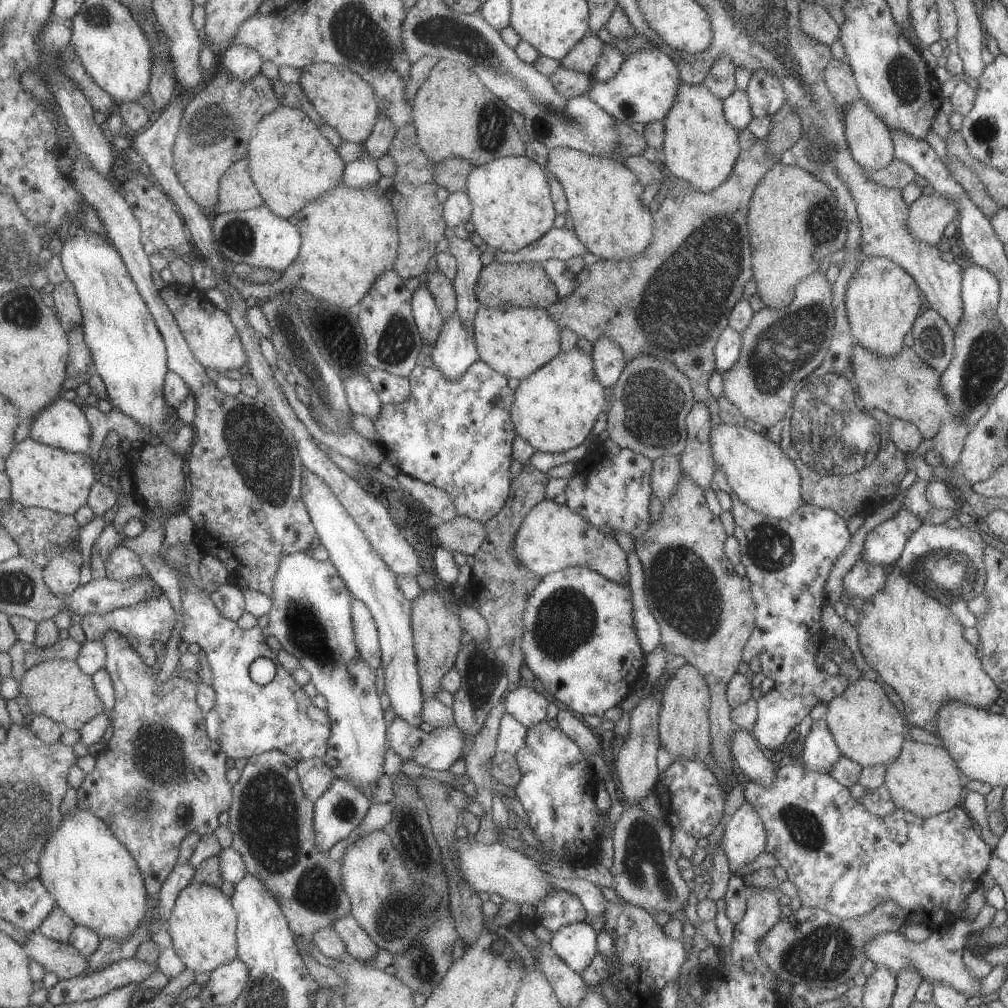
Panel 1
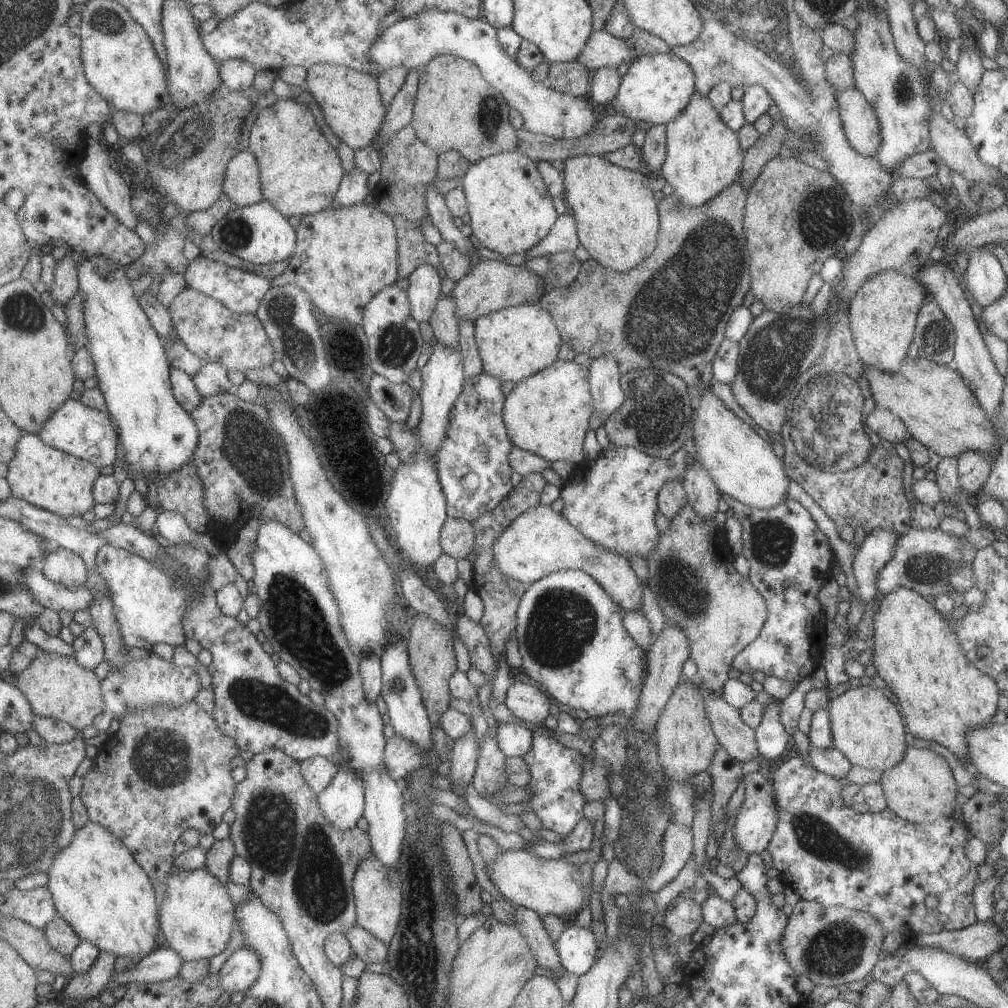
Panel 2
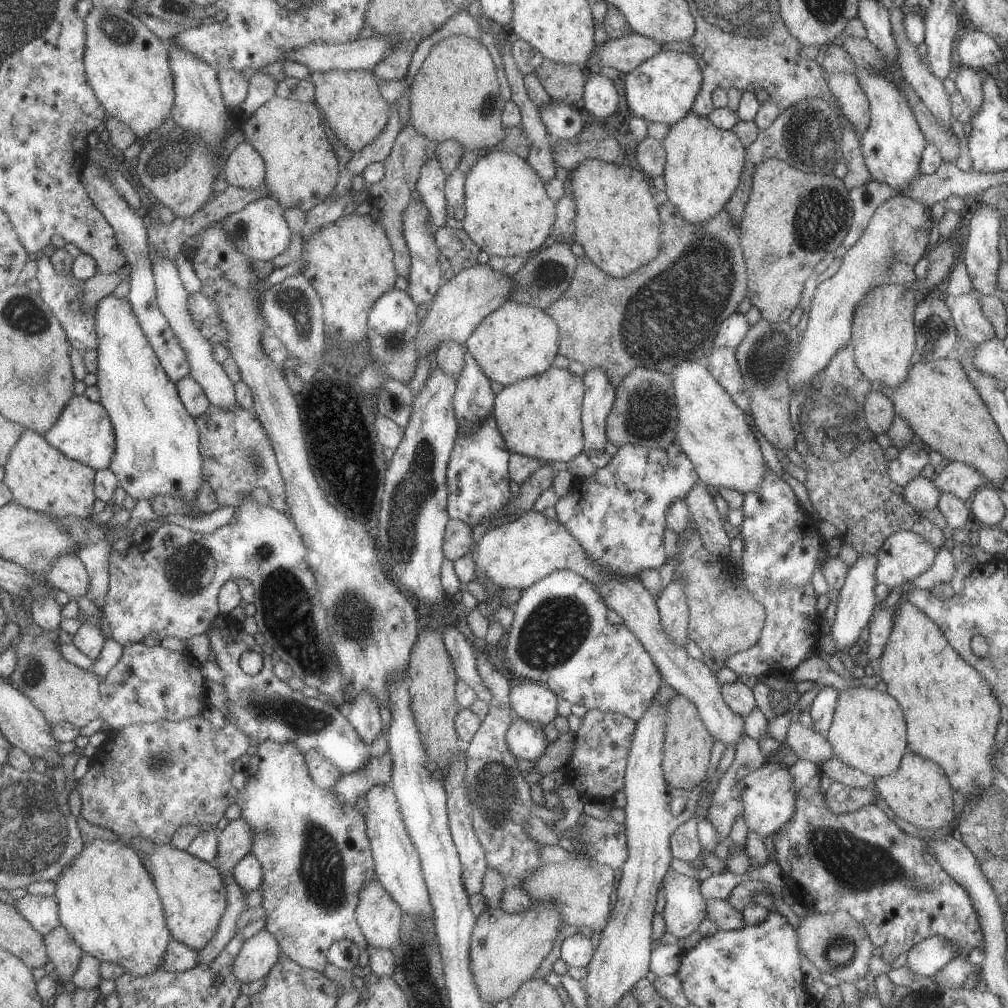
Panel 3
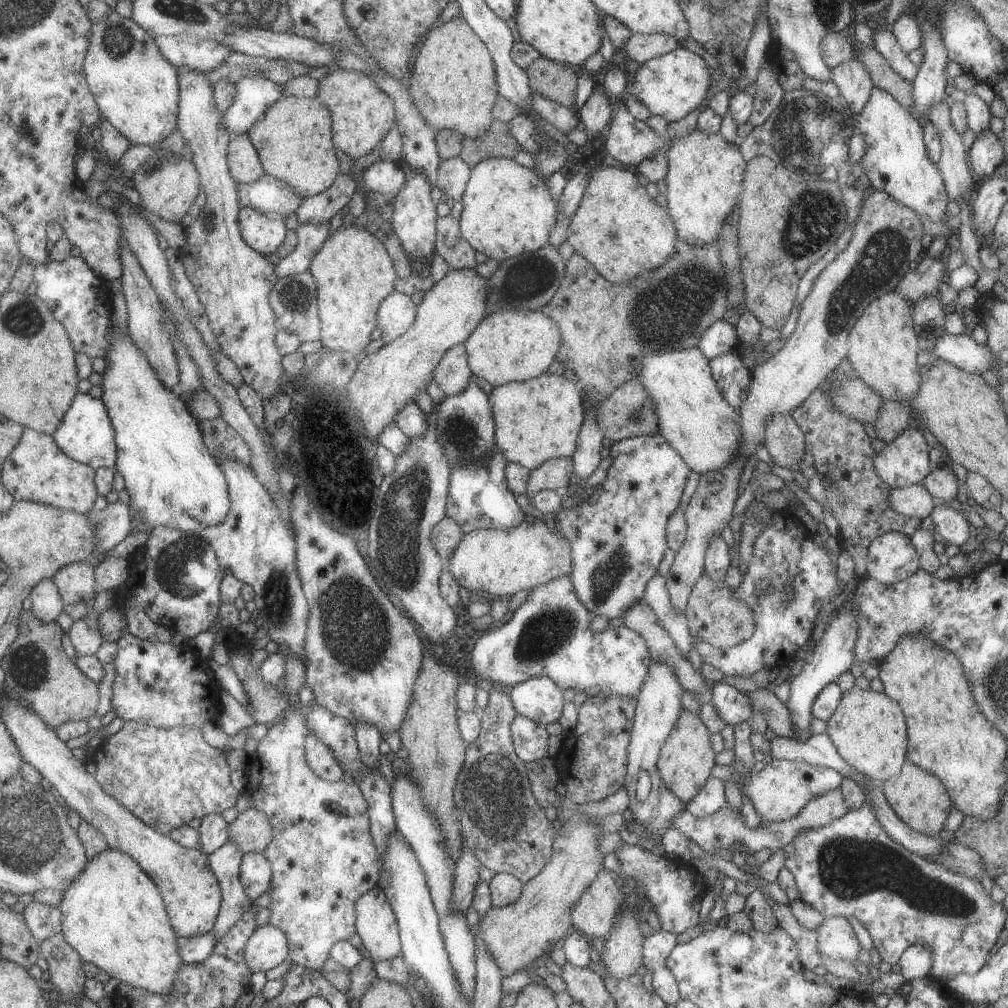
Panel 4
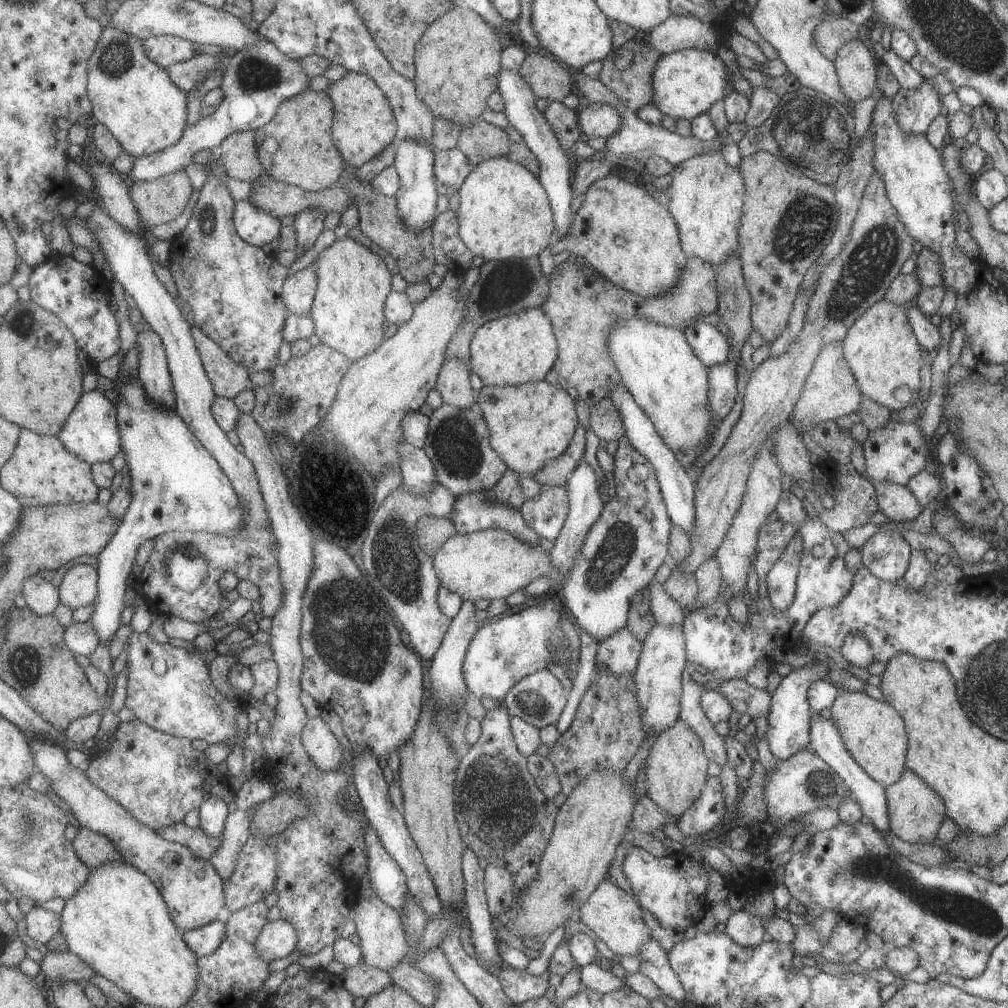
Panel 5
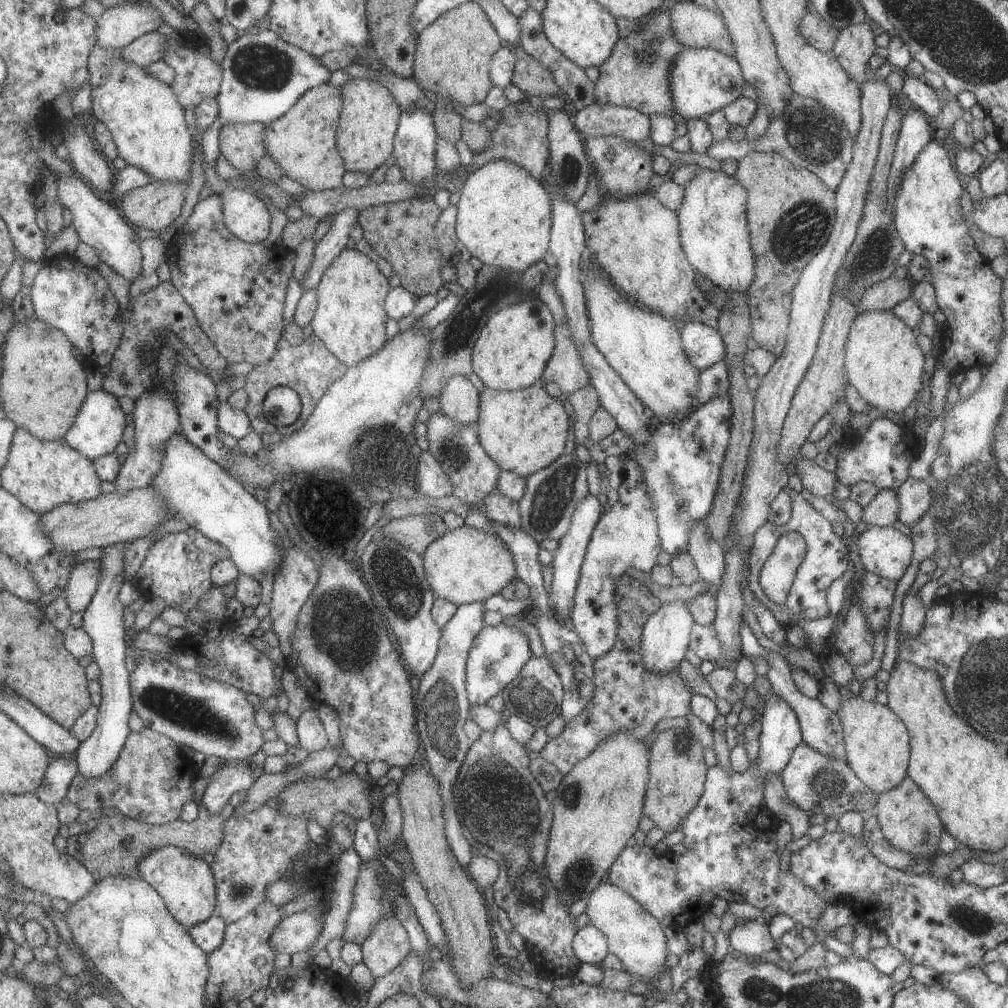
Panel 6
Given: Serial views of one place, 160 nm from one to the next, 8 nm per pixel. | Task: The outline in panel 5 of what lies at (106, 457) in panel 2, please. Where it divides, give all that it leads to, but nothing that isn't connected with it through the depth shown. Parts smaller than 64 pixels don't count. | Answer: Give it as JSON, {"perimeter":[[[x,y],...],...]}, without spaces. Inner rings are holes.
{"perimeter":[[[101,389],[85,391],[80,403],[69,415],[64,430],[58,436],[69,452],[75,453],[89,464],[111,462],[122,451],[122,436],[118,420],[118,408]]]}

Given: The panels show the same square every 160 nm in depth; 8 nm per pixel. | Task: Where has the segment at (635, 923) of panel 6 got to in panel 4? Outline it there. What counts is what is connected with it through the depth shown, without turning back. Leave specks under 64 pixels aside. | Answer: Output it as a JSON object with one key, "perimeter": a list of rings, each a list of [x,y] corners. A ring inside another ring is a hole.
{"perimeter":[[[601,866],[591,884],[573,905],[570,916],[572,929],[581,931],[588,938],[605,938],[608,935],[624,897],[623,890],[617,887],[614,877],[613,873]]]}

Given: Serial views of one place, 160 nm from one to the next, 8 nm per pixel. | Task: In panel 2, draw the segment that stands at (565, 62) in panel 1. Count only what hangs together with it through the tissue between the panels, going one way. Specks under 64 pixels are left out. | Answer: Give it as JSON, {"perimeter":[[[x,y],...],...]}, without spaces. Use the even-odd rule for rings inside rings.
{"perimeter":[[[601,29],[591,31],[576,59],[592,73],[601,67],[616,68],[621,62],[631,62],[639,53],[629,50],[623,39],[615,38]]]}

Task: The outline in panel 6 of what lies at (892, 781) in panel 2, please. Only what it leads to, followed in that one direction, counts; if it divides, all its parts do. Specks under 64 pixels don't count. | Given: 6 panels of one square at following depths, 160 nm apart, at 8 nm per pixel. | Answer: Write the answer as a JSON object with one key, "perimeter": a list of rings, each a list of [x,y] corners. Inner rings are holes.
{"perimeter":[[[907,774],[895,788],[877,794],[875,808],[875,818],[880,824],[880,831],[893,848],[911,855],[916,862],[931,860],[939,852],[938,844],[944,830],[943,823],[939,820],[933,803]]]}

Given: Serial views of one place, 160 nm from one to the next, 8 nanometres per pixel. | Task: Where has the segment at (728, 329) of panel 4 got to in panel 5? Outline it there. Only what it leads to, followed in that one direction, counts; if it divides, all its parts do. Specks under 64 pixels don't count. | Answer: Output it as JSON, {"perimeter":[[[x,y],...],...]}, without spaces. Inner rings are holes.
{"perimeter":[[[695,323],[683,332],[693,354],[707,367],[721,364],[729,358],[730,344],[726,336],[709,323]]]}

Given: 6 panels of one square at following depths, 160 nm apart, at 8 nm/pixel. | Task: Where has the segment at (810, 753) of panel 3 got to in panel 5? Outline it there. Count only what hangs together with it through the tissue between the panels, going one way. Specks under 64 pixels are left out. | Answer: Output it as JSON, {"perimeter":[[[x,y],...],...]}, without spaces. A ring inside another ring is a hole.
{"perimeter":[[[727,679],[722,681],[717,690],[728,700],[731,707],[739,714],[767,716],[771,697],[766,690],[747,684],[743,679]]]}

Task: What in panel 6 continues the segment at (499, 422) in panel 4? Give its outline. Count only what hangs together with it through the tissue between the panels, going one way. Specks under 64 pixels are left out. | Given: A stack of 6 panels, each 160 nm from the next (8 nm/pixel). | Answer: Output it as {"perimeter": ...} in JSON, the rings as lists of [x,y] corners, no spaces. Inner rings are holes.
{"perimeter":[[[537,382],[514,391],[484,387],[478,391],[478,401],[479,444],[502,471],[526,477],[564,456],[569,418],[562,402],[551,396],[543,384]]]}

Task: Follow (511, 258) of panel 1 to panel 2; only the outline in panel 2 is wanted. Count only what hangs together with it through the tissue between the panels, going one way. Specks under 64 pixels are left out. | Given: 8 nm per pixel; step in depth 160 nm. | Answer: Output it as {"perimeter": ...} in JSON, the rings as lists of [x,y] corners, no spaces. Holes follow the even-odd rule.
{"perimeter":[[[565,213],[558,216],[547,236],[542,238],[534,247],[529,248],[525,254],[525,260],[537,257],[549,257],[560,252],[573,252],[579,246],[576,235],[576,222],[572,216]]]}

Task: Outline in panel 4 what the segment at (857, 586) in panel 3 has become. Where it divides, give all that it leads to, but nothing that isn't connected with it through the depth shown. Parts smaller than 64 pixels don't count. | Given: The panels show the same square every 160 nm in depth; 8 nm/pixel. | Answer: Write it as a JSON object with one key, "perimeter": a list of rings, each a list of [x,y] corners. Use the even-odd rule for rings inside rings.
{"perimeter":[[[849,605],[841,607],[836,612],[836,614],[834,614],[833,618],[828,622],[827,628],[822,633],[822,637],[816,643],[813,652],[811,652],[811,660],[809,660],[809,662],[807,660],[799,674],[791,676],[788,679],[790,695],[788,702],[785,703],[785,706],[789,709],[790,721],[793,721],[794,724],[794,733],[796,736],[793,739],[797,739],[798,741],[803,742],[809,738],[809,721],[812,719],[811,705],[815,700],[815,697],[826,684],[837,682],[838,676],[842,672],[845,672],[847,669],[849,669],[849,666],[851,666],[851,664],[854,662],[853,647],[857,638],[857,616],[858,614]]]}

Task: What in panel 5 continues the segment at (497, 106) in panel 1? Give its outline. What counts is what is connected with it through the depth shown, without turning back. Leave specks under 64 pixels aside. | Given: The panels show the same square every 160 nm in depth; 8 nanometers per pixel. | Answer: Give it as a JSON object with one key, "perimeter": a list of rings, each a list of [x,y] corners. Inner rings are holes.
{"perimeter":[[[461,4],[453,5],[445,14],[442,14],[441,17],[437,17],[431,24],[429,24],[415,45],[414,77],[412,78],[412,81],[414,82],[414,87],[419,100],[427,106],[434,118],[439,117],[460,124],[463,128],[470,127],[472,124],[475,124],[479,121],[479,119],[481,119],[482,112],[487,108],[487,97],[492,92],[497,91],[498,74],[502,68],[500,65],[500,52],[501,44],[495,35],[495,30],[493,30],[493,28],[491,28],[477,13],[474,13],[471,9],[467,9]]]}

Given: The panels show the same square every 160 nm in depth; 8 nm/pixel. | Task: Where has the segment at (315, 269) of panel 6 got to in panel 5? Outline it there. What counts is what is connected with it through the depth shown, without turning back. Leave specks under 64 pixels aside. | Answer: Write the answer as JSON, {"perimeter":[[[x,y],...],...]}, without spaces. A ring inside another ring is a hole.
{"perimeter":[[[312,264],[300,271],[290,272],[282,288],[284,307],[289,309],[290,314],[309,315],[316,286]]]}

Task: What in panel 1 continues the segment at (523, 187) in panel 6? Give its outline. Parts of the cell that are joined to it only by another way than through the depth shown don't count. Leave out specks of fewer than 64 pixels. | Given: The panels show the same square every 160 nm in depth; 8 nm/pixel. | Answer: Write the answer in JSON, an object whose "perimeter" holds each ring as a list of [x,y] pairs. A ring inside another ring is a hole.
{"perimeter":[[[527,156],[502,157],[473,167],[466,181],[474,232],[492,251],[515,253],[544,236],[556,216],[547,173]]]}

